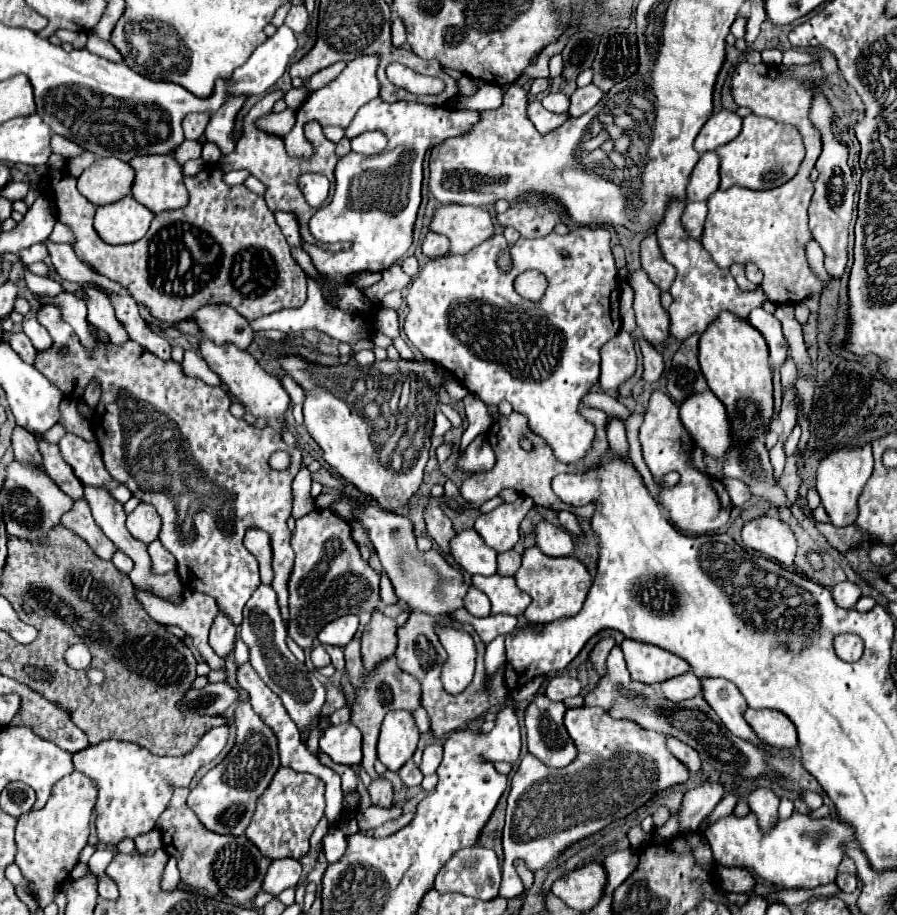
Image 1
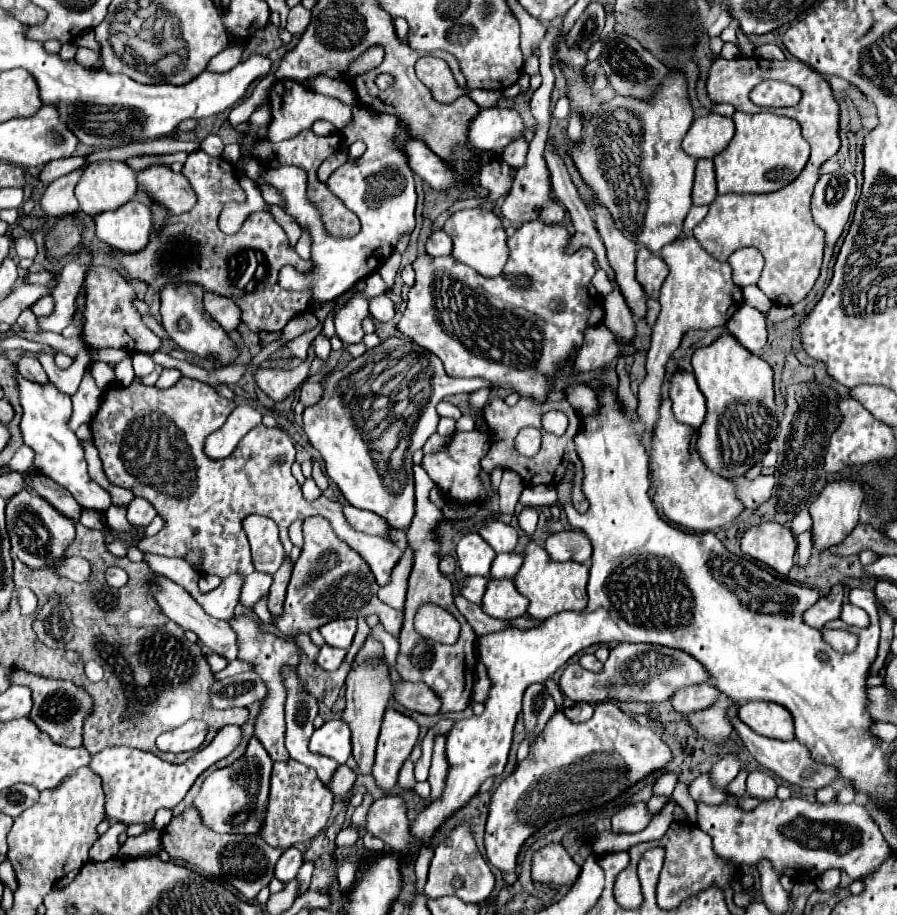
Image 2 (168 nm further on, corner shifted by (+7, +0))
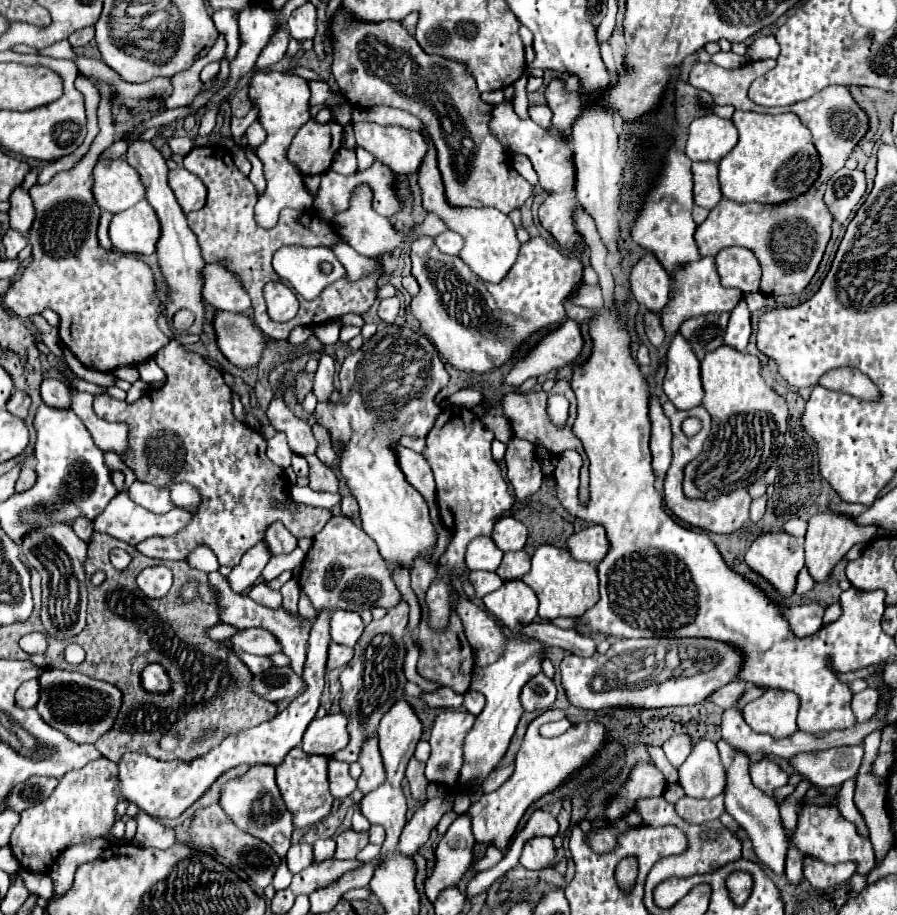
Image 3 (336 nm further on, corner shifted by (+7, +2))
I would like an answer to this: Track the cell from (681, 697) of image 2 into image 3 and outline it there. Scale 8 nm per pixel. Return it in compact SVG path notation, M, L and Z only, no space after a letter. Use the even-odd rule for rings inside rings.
M734 680L734 682L730 682L730 684L726 684L726 686L722 686L720 690L716 690L716 692L712 692L710 696L708 696L708 702L712 702L712 704L716 704L716 706L720 706L720 708L732 708L734 704L736 704L736 700L740 698L740 694L744 692L744 688L746 688L748 684L746 682L740 682L740 680Z

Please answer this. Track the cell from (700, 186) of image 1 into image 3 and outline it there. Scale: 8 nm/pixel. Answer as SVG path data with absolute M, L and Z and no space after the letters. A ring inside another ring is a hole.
M694 162L692 174L694 174L694 202L702 208L712 210L722 198L720 186L718 186L718 164Z

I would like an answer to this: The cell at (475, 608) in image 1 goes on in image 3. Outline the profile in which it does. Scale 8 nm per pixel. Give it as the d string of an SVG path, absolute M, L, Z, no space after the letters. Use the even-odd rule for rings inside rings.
M470 572L468 578L474 586L476 598L484 598L486 594L490 594L502 586L502 580L496 576L496 572Z

